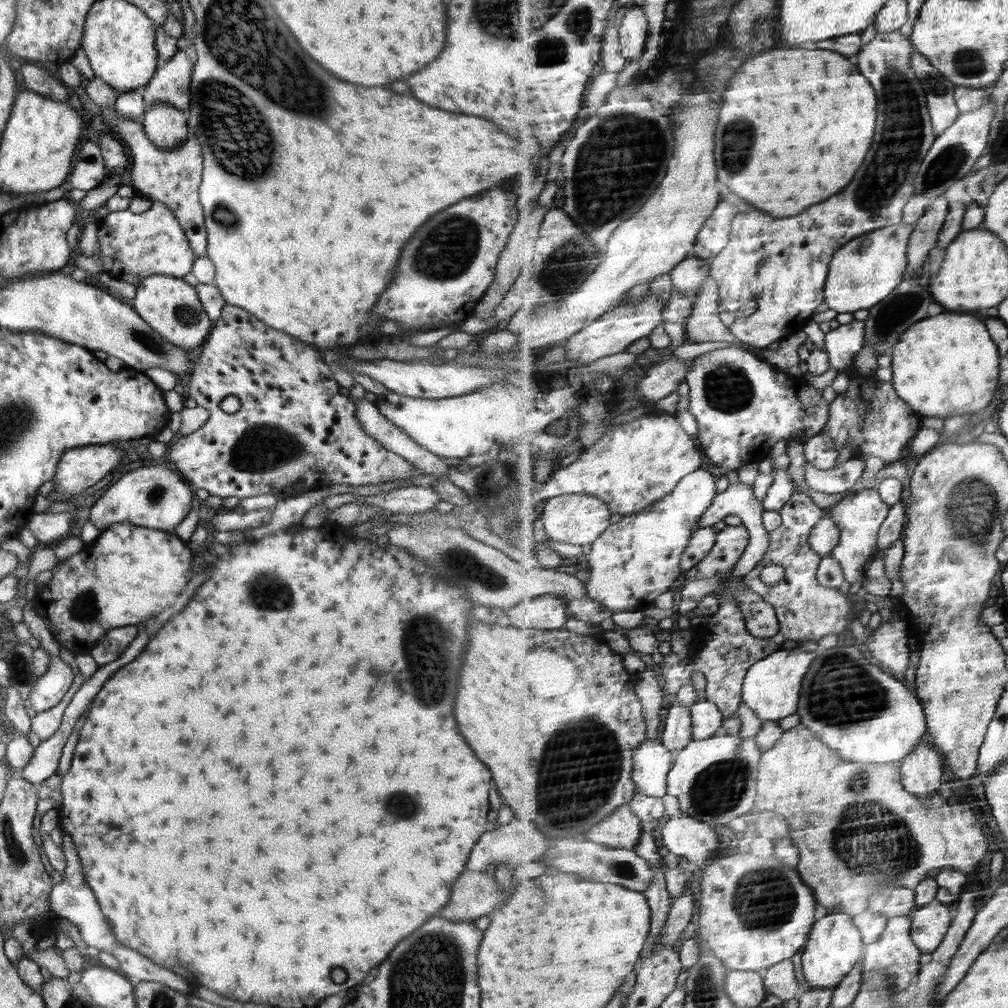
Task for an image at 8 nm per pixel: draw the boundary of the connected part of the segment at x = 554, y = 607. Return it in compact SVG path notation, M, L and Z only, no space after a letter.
M549 594L530 600L524 600L505 610L504 621L515 628L556 630L566 629L568 617L568 599L558 594Z

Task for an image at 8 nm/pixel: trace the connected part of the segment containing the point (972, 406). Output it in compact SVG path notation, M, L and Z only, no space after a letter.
M942 314L936 318L928 318L924 322L918 322L902 336L902 340L892 351L894 352L892 380L898 394L908 404L914 404L914 410L923 417L940 416L947 419L952 416L962 416L962 414L970 416L981 412L992 404L1001 386L1002 356L1000 356L998 344L994 342L986 324L970 314Z

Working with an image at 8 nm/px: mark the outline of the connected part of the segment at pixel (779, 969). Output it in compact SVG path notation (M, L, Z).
M791 959L782 962L764 973L768 994L780 998L783 1002L794 1000L800 992L800 982L796 978L794 962Z

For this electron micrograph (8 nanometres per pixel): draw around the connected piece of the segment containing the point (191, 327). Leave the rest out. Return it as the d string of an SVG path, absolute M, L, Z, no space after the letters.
M153 275L144 278L136 286L133 309L164 340L187 351L199 350L213 327L213 321L204 312L195 286L172 276Z

